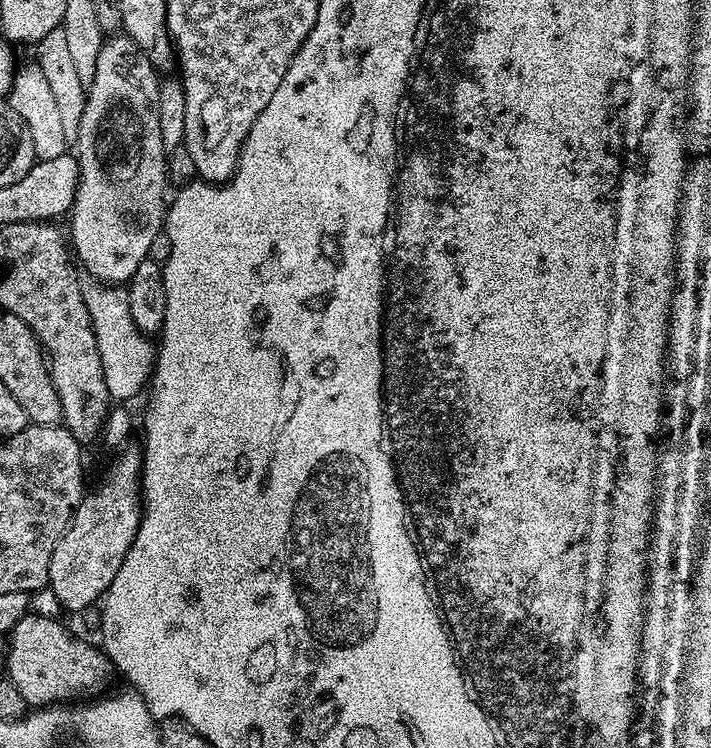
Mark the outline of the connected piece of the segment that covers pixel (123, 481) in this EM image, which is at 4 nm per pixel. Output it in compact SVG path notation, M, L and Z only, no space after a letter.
M139 443L131 444L117 451L121 452L109 466L104 481L80 501L66 534L58 538L58 546L54 546L54 554L50 556L48 587L52 589L54 598L58 598L65 613L83 613L103 597L110 582L114 582L122 562L126 562L126 554L138 534L138 526L144 513L144 454Z

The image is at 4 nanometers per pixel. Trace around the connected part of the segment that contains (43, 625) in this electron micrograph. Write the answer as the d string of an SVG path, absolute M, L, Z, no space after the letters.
M29 614L14 626L8 642L7 679L18 686L18 694L30 706L51 706L80 702L84 692L100 694L105 691L104 683L114 676L112 663L99 647L79 640L72 632L60 625L59 619L51 616Z

